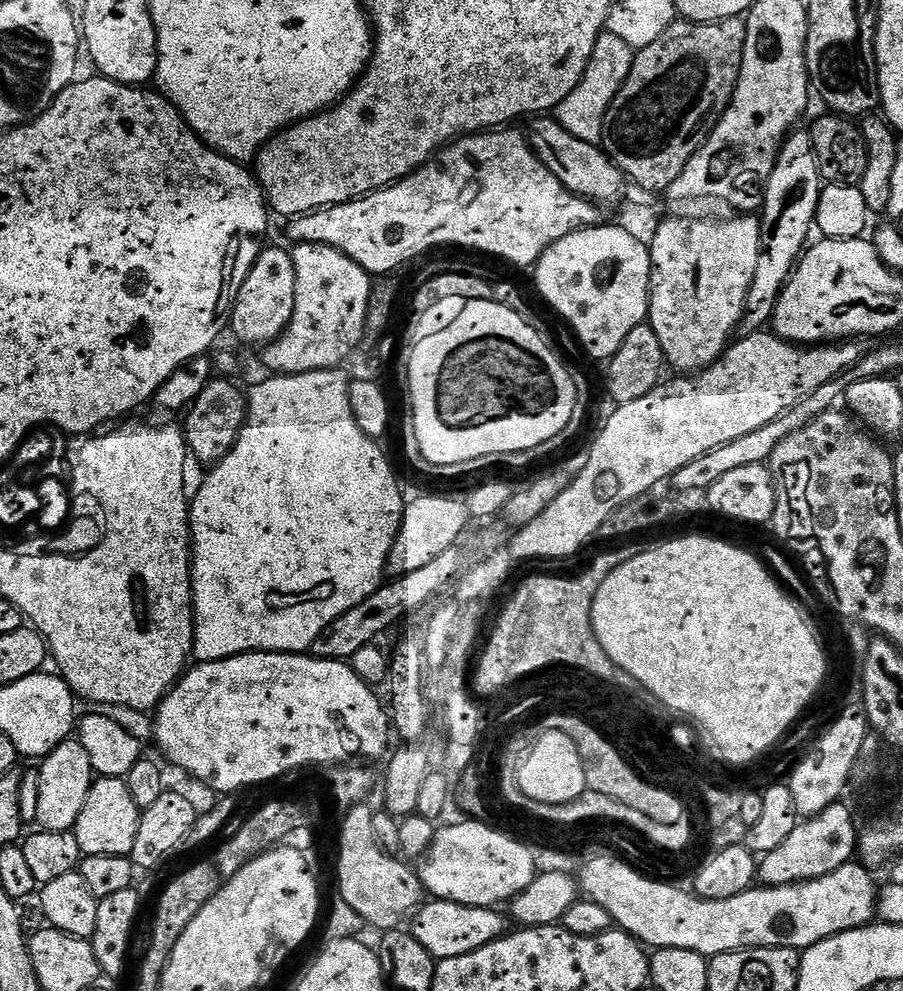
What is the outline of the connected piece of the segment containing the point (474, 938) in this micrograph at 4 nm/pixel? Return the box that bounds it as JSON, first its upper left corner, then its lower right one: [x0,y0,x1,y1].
[410,898,509,962]

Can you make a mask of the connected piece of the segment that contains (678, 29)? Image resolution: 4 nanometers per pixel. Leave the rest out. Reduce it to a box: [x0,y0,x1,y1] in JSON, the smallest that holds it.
[602,16,747,194]

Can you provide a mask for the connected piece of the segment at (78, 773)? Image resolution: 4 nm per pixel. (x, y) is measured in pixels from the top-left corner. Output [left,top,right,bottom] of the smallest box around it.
[35,738,94,832]

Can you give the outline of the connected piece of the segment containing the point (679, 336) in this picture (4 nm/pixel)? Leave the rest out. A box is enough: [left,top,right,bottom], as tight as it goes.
[647,214,762,374]

